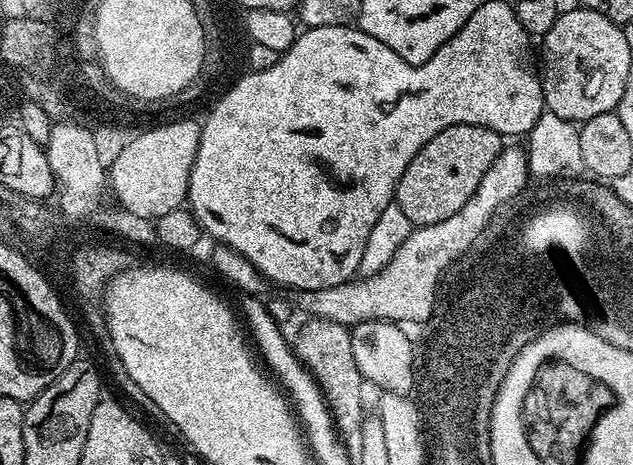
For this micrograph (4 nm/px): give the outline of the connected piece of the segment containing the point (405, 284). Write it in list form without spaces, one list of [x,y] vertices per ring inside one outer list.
[[[506,146],[500,152],[486,172],[486,178],[478,186],[478,190],[446,222],[434,222],[434,226],[425,228],[416,226],[403,245],[397,250],[390,265],[379,275],[365,275],[353,278],[342,286],[330,286],[326,290],[287,289],[286,296],[296,308],[301,308],[308,318],[330,320],[345,326],[355,326],[367,320],[390,320],[403,322],[405,325],[416,324],[419,320],[431,321],[438,303],[438,289],[445,279],[446,273],[461,258],[472,251],[472,243],[483,237],[492,215],[503,204],[508,204],[530,179],[529,155],[523,147]]]

